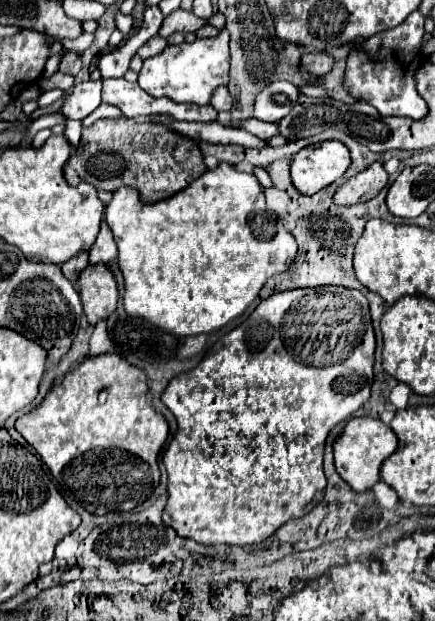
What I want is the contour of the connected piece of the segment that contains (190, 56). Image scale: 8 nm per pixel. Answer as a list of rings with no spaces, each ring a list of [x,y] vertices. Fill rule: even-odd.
[[[220,29],[216,37],[208,39],[194,39],[184,41],[180,45],[166,45],[166,49],[154,57],[148,57],[144,61],[144,67],[138,75],[140,87],[160,99],[168,97],[174,103],[196,103],[196,105],[208,105],[212,99],[212,93],[218,87],[228,87],[230,81],[230,35],[228,29]]]

